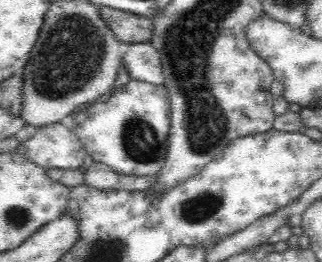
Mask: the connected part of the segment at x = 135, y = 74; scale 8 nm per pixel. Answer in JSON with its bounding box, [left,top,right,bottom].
[122,42,164,84]

